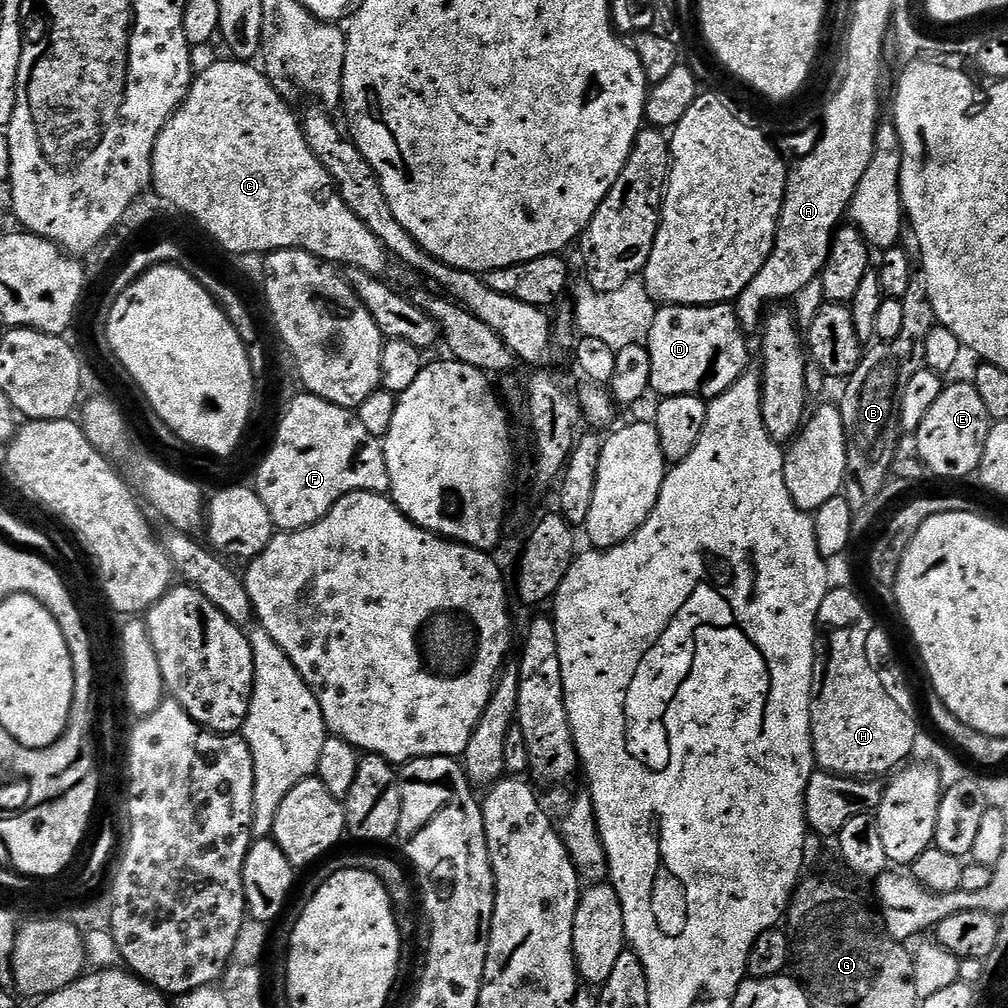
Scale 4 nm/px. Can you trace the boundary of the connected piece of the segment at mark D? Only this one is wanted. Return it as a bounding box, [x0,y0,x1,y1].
[647,303,749,402]

